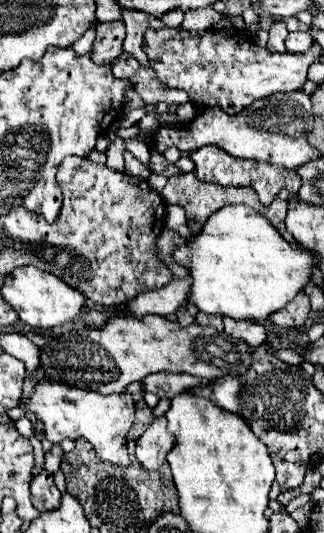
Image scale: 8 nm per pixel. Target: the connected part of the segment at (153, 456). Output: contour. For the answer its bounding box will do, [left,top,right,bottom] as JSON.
[136,416,174,470]

